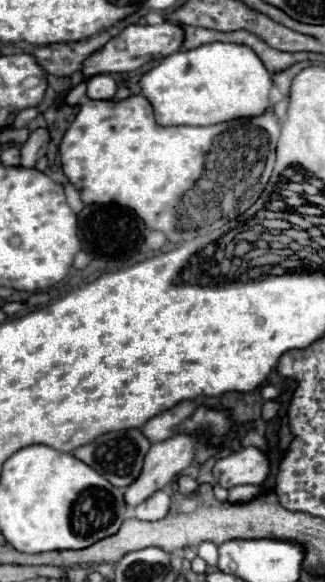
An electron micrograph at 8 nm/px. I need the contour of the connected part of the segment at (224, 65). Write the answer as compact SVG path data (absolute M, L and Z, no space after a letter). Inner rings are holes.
M213 42L195 50L179 50L159 60L141 76L139 86L141 94L153 106L159 126L209 126L267 110L273 82L251 48Z

